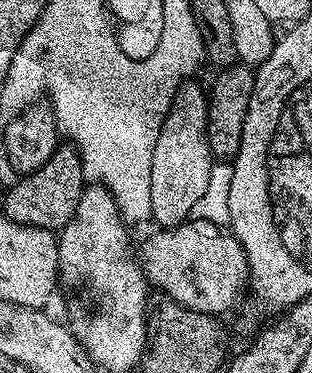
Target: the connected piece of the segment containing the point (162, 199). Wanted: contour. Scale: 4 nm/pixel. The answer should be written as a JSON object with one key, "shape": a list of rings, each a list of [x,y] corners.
{"shape":[[[197,79],[182,81],[151,155],[151,211],[152,220],[158,221],[158,226],[172,227],[190,220],[203,191],[207,191],[207,179],[211,177],[211,167],[215,164],[207,139],[208,110],[206,86],[201,86]]]}

